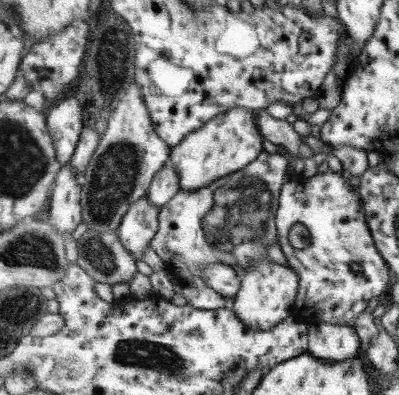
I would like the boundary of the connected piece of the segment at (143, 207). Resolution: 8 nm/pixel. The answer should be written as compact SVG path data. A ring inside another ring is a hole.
M145 195L140 202L131 205L128 214L122 219L117 233L137 260L142 260L144 250L151 246L159 231L160 213L161 210L150 203L149 195Z

